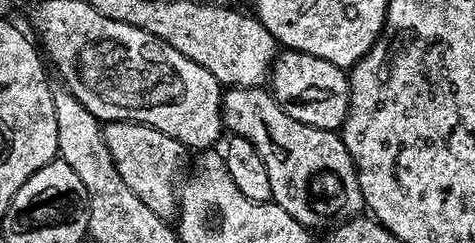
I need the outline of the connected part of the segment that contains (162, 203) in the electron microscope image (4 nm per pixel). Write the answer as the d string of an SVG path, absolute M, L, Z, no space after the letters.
M112 119L102 124L103 143L111 154L113 165L117 173L157 213L157 217L170 220L173 208L177 203L177 178L175 174L179 171L179 158L185 154L183 144L161 133L161 129L153 129L144 123L132 123L129 119Z

